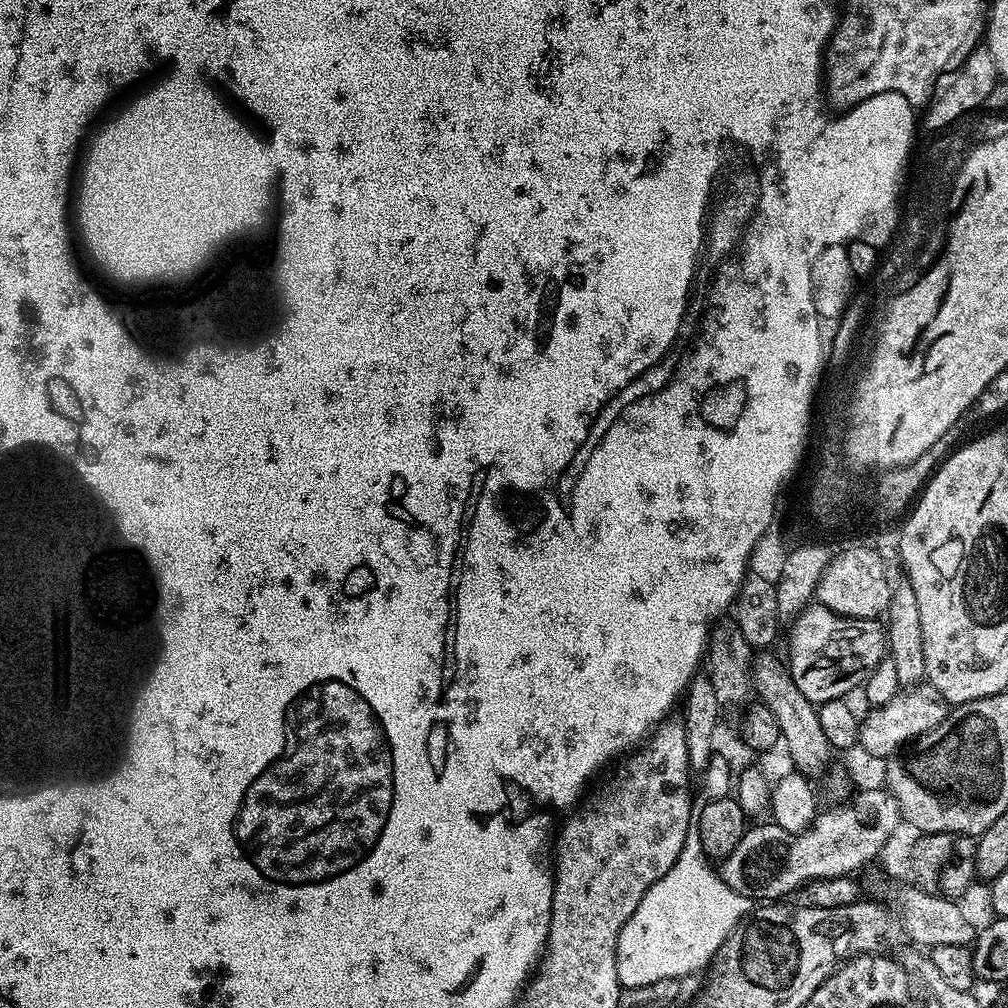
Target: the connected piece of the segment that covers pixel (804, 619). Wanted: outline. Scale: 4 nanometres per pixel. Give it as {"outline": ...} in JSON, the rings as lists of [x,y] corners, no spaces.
{"outline":[[[811,603],[800,611],[800,615],[791,621],[792,633],[788,636],[788,656],[786,667],[792,673],[794,686],[806,694],[811,704],[817,706],[847,697],[847,692],[852,692],[861,687],[864,679],[872,673],[881,660],[886,656],[886,628],[879,619],[851,620],[849,616],[839,616],[831,612],[826,606]]]}

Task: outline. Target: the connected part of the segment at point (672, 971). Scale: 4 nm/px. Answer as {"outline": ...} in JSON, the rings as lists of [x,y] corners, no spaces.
{"outline":[[[694,830],[686,834],[686,842],[682,846],[682,854],[678,854],[678,862],[642,894],[642,902],[638,902],[638,910],[630,914],[626,926],[618,934],[616,961],[618,962],[618,978],[621,989],[646,987],[662,979],[687,978],[691,972],[707,969],[716,952],[726,942],[728,935],[738,927],[745,915],[752,911],[751,899],[740,895],[738,890],[728,888],[724,879],[718,875],[717,869],[706,859],[702,850],[702,842]]]}

